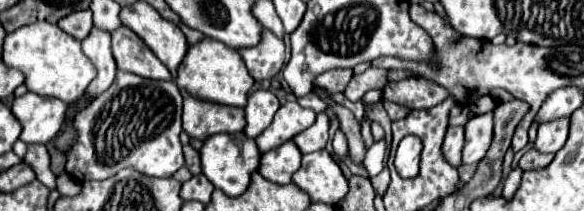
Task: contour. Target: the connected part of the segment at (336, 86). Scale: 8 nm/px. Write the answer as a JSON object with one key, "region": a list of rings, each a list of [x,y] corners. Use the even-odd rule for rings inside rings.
{"region":[[[334,69],[330,73],[322,73],[316,77],[316,87],[324,89],[330,97],[342,93],[348,81],[352,79],[352,69]]]}

